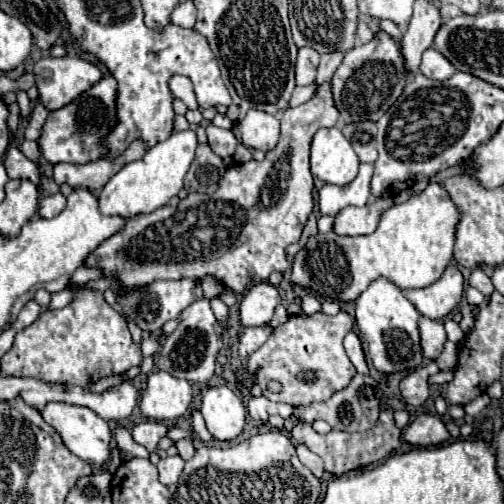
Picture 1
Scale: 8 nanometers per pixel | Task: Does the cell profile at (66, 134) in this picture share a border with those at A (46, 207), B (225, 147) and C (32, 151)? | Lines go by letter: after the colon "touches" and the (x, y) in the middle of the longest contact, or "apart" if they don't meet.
A: apart
B: apart
C: touches (39, 149)

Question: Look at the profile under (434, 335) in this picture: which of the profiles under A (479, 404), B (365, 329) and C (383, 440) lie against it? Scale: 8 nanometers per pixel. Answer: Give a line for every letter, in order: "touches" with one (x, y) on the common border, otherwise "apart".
A: apart
B: touches (420, 339)
C: apart

